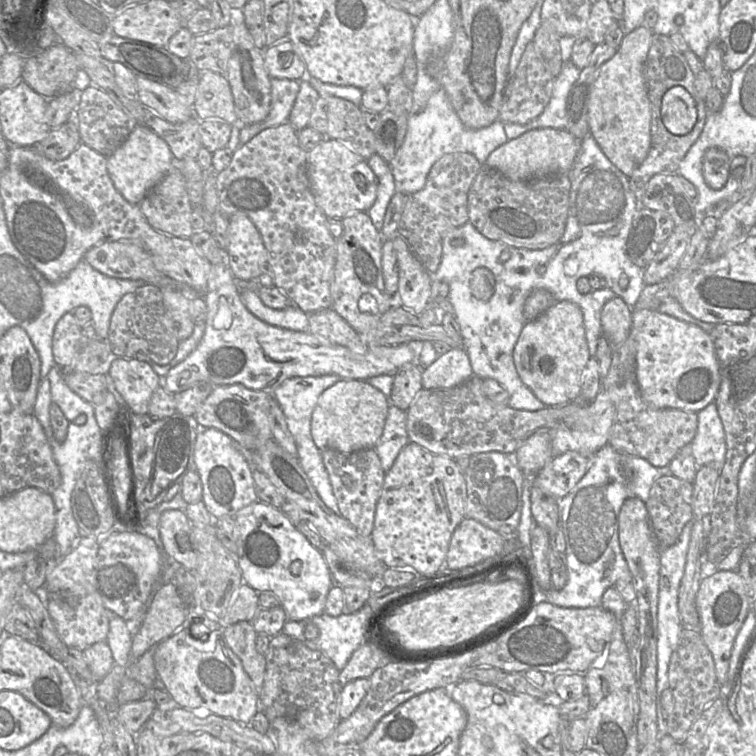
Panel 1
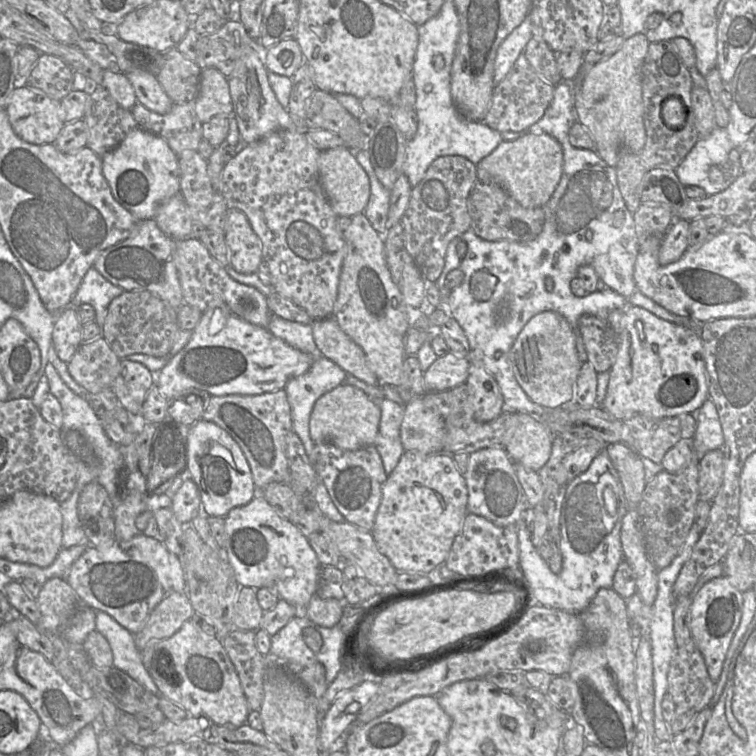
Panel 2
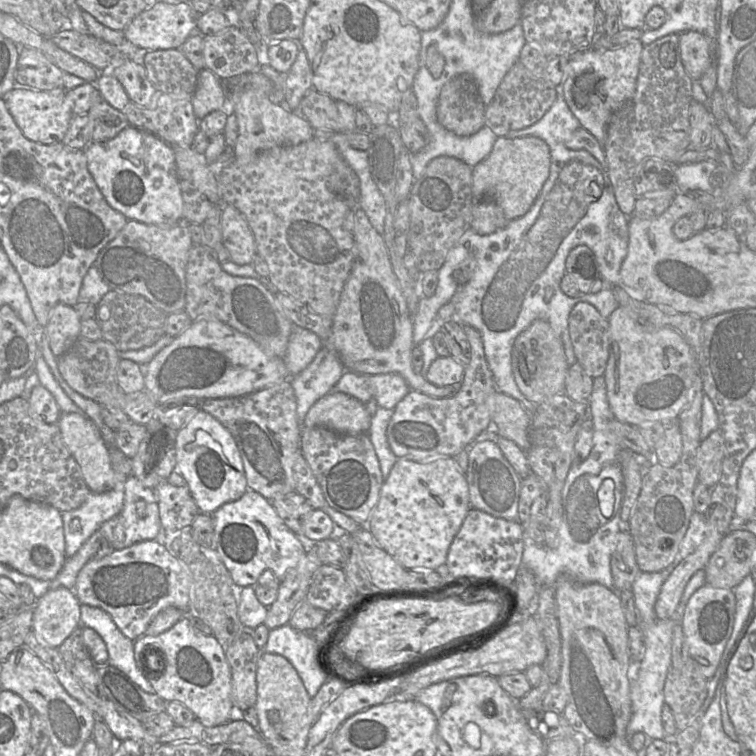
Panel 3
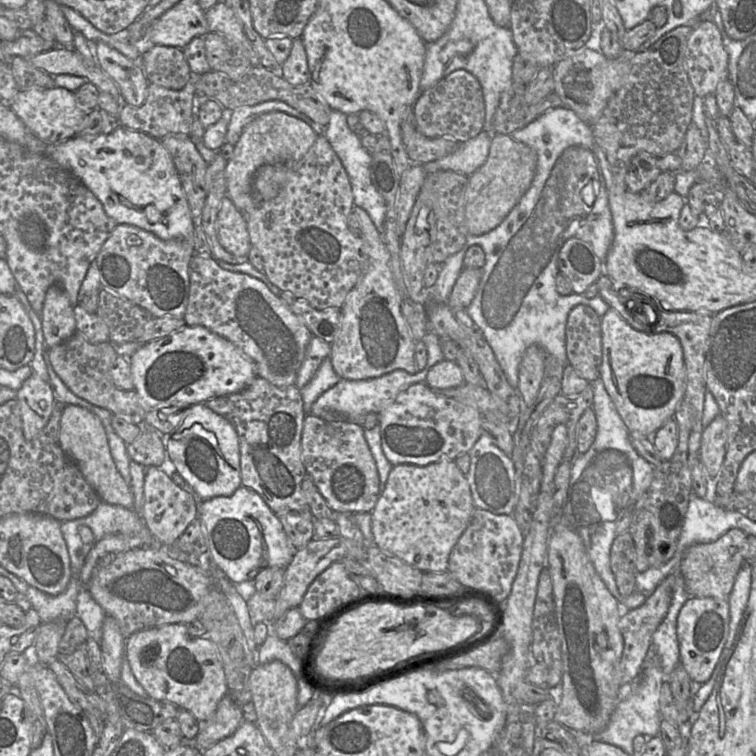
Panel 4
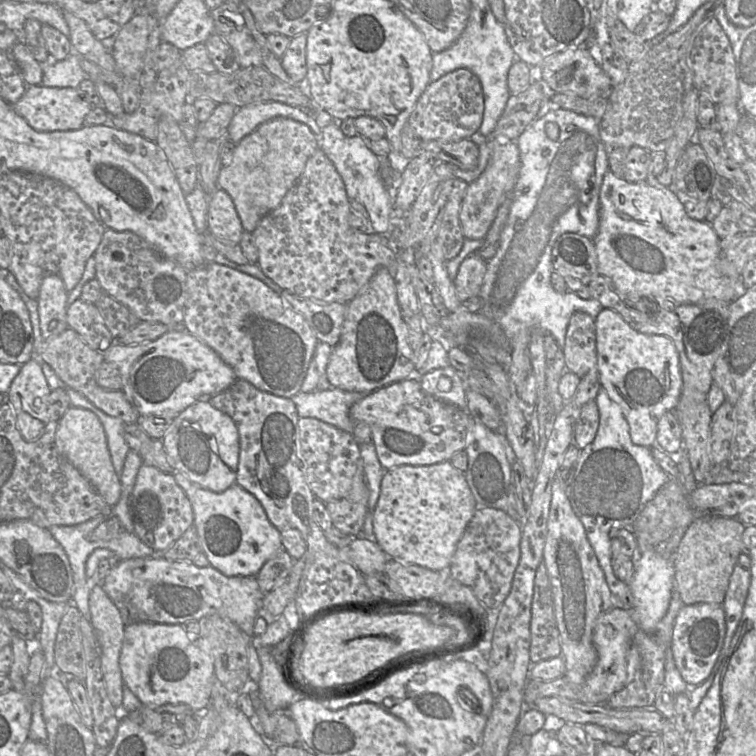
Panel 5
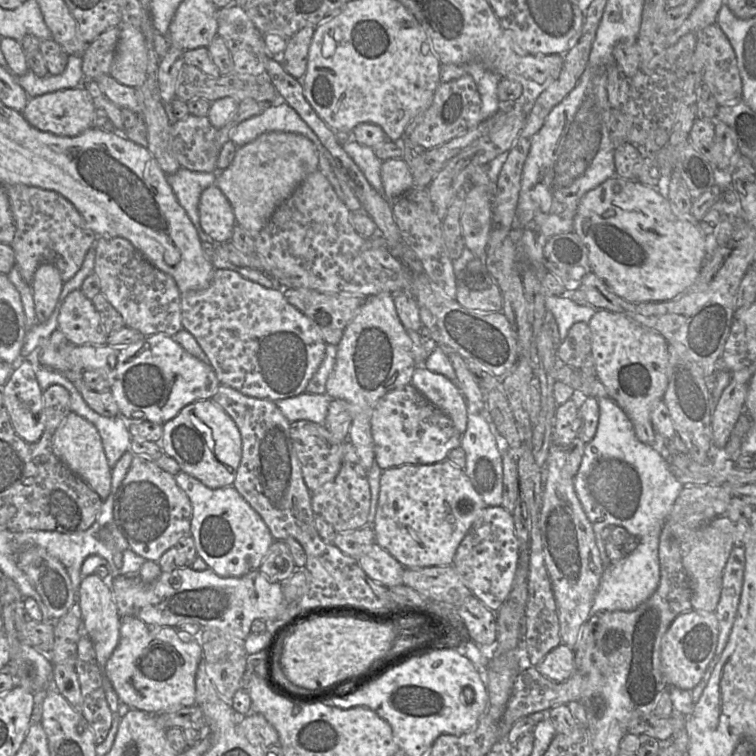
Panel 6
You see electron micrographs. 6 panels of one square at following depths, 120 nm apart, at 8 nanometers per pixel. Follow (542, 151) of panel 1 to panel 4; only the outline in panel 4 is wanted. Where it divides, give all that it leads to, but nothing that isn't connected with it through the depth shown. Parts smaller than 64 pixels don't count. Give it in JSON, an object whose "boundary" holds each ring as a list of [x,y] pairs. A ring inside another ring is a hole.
{"boundary":[[[494,134],[484,164],[469,176],[465,224],[471,235],[483,235],[497,227],[529,189],[535,175],[537,154],[511,135]]]}

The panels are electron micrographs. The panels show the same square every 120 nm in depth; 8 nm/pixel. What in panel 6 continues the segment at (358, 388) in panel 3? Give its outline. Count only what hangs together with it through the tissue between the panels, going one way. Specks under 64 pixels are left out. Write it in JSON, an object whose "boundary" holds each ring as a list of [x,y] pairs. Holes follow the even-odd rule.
{"boundary":[[[304,392],[295,397],[278,400],[275,404],[290,423],[307,420],[323,426],[332,400],[326,393]]]}

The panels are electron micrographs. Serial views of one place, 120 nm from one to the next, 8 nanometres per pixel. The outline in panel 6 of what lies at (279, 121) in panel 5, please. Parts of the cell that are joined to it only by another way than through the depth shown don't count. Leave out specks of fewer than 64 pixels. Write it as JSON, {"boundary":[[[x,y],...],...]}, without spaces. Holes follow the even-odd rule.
{"boundary":[[[273,131],[263,133],[254,141],[238,147],[231,164],[217,172],[215,185],[231,204],[236,224],[255,239],[275,210],[292,195],[309,174],[318,169],[318,151],[311,140],[298,133]]]}

